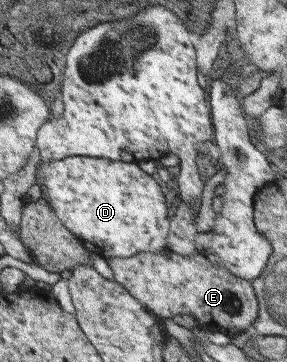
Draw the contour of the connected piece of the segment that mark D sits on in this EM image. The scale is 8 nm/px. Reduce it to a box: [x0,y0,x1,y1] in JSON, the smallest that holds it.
[36,156,169,259]

